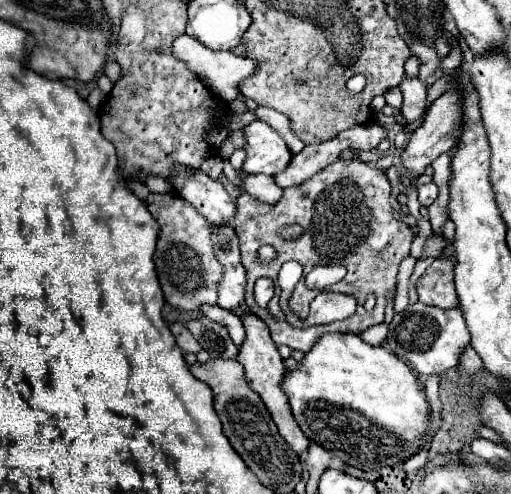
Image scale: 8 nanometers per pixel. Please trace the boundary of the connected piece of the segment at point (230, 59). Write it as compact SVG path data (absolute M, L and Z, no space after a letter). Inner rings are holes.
M182 35L174 41L172 53L178 57L178 61L184 61L184 65L188 65L188 69L192 69L192 73L196 73L204 81L204 85L208 85L208 89L212 89L216 95L220 95L228 103L238 97L238 83L242 79L250 77L252 73L256 73L256 69L258 69L256 61L252 61L252 59L234 55L230 51L212 51L188 35Z

